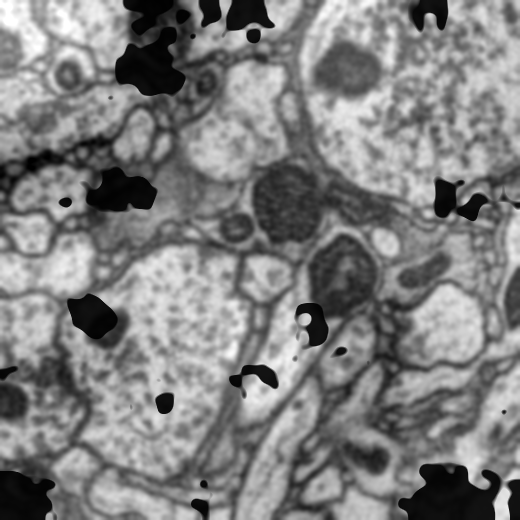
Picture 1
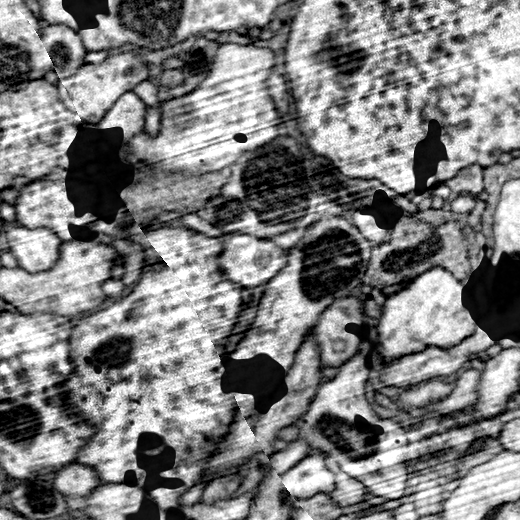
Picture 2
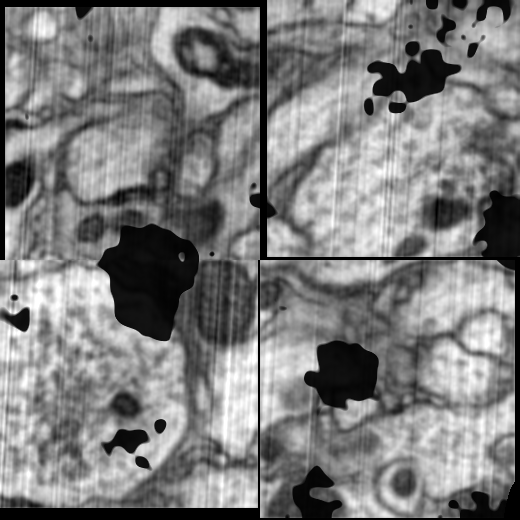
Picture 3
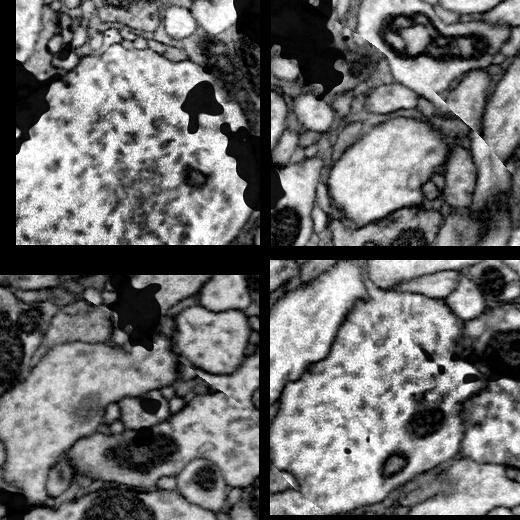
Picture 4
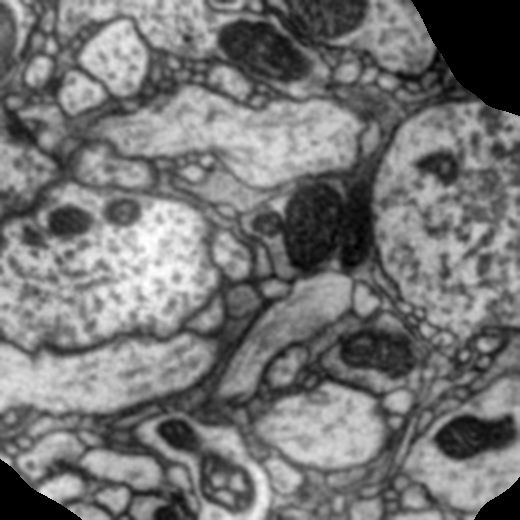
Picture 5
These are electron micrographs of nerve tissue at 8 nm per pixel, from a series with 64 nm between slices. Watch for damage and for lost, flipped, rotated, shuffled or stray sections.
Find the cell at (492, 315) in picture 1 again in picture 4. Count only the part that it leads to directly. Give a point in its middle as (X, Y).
(319, 218)

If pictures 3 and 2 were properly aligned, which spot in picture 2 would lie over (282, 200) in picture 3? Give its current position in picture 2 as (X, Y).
(246, 303)

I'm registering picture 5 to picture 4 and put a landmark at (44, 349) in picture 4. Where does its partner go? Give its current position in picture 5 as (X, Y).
(273, 192)

